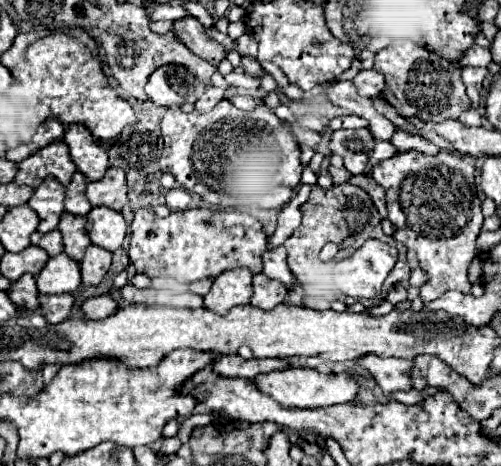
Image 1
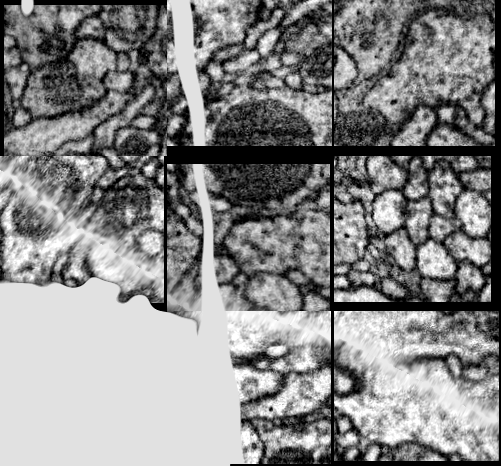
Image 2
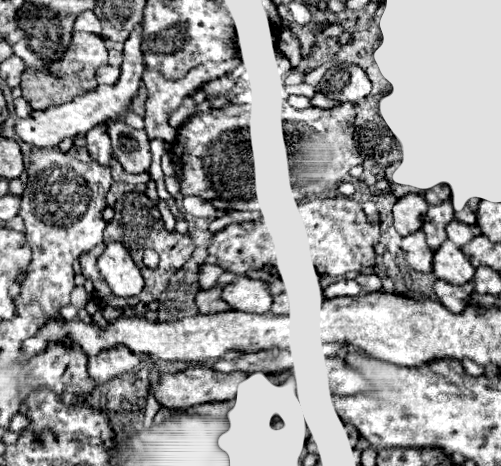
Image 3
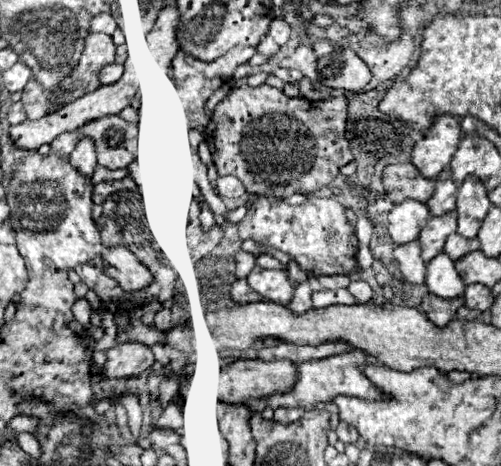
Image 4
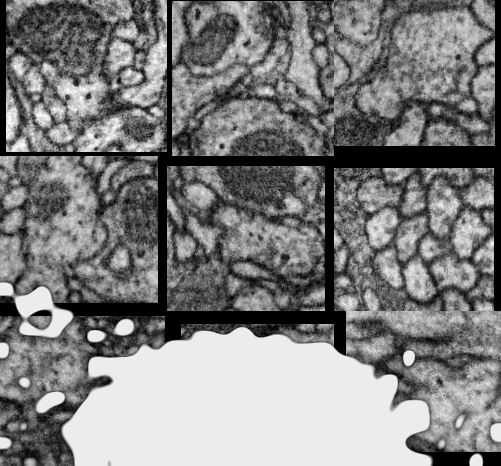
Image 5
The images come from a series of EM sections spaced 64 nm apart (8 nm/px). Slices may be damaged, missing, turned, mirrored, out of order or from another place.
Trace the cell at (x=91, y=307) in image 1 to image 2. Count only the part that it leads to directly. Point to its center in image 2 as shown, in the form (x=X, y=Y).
(x=391, y=289)

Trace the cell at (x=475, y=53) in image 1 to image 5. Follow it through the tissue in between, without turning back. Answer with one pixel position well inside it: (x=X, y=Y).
(x=20, y=65)

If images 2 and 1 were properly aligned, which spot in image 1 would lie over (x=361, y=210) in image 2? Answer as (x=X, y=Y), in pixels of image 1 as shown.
(x=137, y=225)

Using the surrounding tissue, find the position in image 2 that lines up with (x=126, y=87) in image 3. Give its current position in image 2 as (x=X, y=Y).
(x=134, y=88)

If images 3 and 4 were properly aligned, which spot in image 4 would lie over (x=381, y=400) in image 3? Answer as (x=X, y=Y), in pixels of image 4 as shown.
(x=377, y=401)

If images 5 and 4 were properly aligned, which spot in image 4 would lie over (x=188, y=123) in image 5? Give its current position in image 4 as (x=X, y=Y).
(x=200, y=117)

